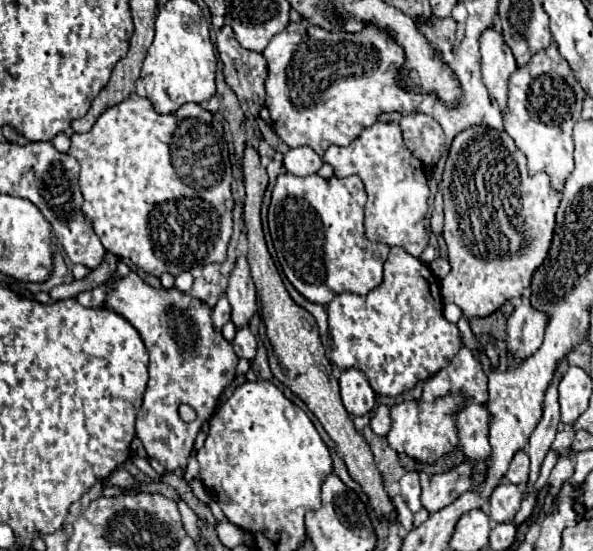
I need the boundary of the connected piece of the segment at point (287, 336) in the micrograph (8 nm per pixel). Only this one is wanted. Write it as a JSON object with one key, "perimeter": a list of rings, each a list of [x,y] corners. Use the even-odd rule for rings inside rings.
{"perimeter":[[[254,149],[244,151],[244,187],[246,187],[244,221],[248,227],[248,245],[250,245],[248,265],[250,265],[250,275],[252,275],[254,285],[256,285],[256,299],[258,299],[258,307],[260,307],[260,317],[264,321],[266,335],[268,335],[268,341],[270,341],[270,347],[274,353],[272,373],[282,385],[286,385],[296,397],[300,397],[308,405],[308,409],[318,417],[324,431],[336,443],[334,451],[346,463],[350,477],[368,495],[370,505],[374,507],[378,519],[396,521],[396,509],[394,509],[394,503],[384,489],[380,471],[374,463],[374,455],[372,455],[368,443],[364,441],[364,437],[356,431],[352,417],[340,399],[338,379],[332,375],[330,361],[326,359],[324,347],[322,347],[318,331],[316,331],[316,321],[312,319],[312,315],[308,315],[308,311],[304,311],[302,307],[292,303],[292,297],[288,295],[288,291],[286,291],[286,287],[278,275],[278,269],[276,269],[276,265],[274,265],[274,261],[266,249],[262,223],[260,223],[260,205],[262,205],[264,191],[268,187],[268,175],[266,175],[266,169],[260,165],[260,157]]]}

